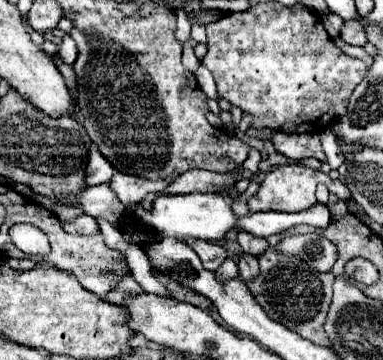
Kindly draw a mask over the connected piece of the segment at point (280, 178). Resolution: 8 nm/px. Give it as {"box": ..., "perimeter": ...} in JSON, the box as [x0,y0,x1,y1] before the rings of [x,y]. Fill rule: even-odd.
{"box":[248,165,350,211],"perimeter":[[[280,165],[274,171],[268,171],[264,177],[264,183],[258,187],[258,193],[248,201],[250,211],[302,211],[310,209],[316,205],[316,185],[324,183],[332,195],[336,195],[342,201],[350,199],[350,191],[346,185],[342,185],[338,179],[330,179],[326,173],[310,169],[310,167],[300,167],[300,165]]]}

